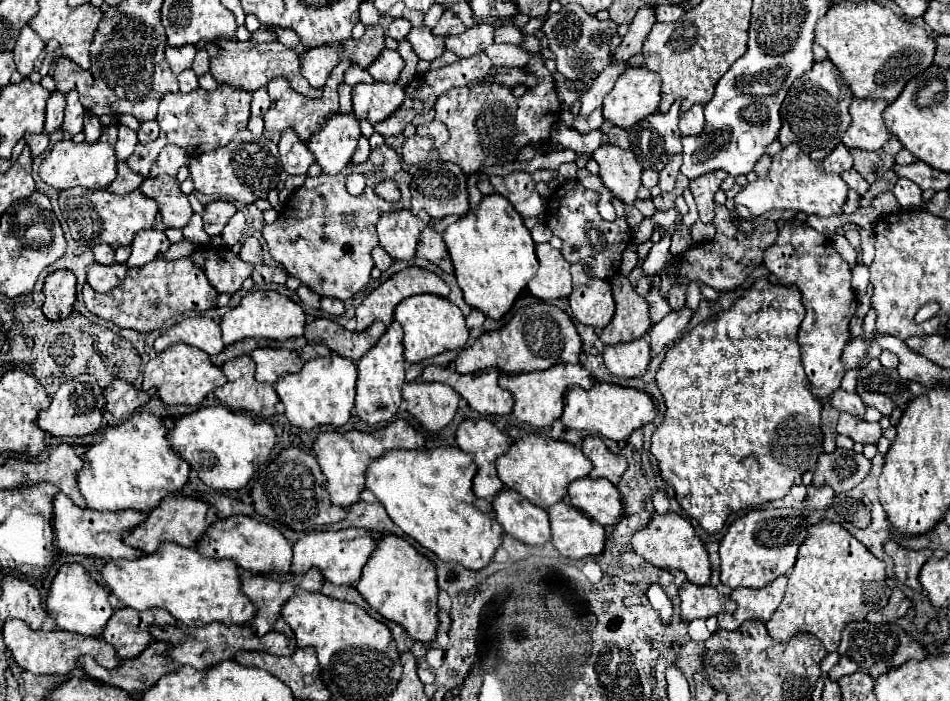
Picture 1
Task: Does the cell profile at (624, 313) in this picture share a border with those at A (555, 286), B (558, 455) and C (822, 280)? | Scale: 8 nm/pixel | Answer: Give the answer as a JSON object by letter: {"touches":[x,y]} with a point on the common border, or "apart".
{"A":"apart","B":"apart","C":"apart"}

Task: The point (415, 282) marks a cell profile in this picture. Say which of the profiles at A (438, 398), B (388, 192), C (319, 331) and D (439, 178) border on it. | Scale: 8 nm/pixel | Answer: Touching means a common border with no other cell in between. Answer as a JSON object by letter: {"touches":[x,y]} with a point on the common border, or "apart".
{"A":"apart","B":"apart","C":{"touches":[372,323]},"D":"apart"}

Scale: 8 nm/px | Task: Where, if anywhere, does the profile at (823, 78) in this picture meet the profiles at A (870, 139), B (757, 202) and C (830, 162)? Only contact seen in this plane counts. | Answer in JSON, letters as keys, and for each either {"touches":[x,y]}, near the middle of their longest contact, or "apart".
{"A":{"touches":[851,120]},"B":{"touches":[803,151]},"C":{"touches":[832,151]}}

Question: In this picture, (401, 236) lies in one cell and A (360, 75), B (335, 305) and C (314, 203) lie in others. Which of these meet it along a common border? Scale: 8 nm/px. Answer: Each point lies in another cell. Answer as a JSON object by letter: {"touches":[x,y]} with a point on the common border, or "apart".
{"A":"apart","B":"apart","C":{"touches":[380,216]}}

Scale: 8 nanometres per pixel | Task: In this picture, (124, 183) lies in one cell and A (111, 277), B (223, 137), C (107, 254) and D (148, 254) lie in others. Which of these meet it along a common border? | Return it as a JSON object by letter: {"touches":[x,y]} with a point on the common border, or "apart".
{"A":"apart","B":{"touches":[134,171]},"C":"apart","D":"apart"}

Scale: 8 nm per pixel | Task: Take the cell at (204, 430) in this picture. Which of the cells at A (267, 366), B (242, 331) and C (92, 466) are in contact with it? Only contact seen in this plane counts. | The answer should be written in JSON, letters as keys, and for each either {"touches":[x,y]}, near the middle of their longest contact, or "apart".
{"A":"apart","B":"apart","C":{"touches":[177,452]}}

